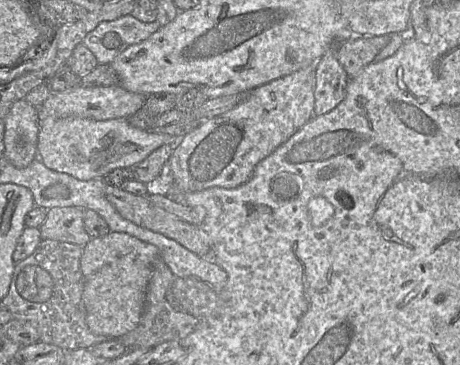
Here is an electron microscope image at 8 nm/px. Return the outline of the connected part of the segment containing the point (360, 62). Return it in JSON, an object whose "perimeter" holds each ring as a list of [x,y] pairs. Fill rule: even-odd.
{"perimeter":[[[388,35],[354,37],[337,44],[337,58],[349,78],[357,76],[372,63],[376,55],[387,45]]]}

